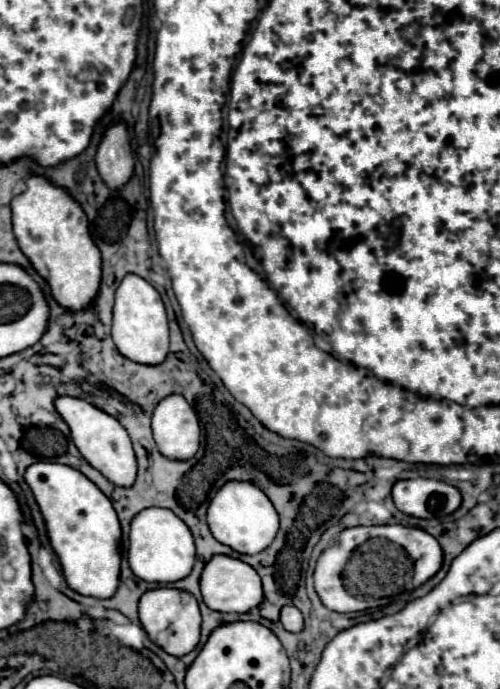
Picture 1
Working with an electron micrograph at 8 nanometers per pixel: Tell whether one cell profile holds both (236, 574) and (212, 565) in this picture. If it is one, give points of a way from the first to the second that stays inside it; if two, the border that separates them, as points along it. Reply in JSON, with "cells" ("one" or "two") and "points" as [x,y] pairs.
{"cells":"one","points":[[223,575]]}

